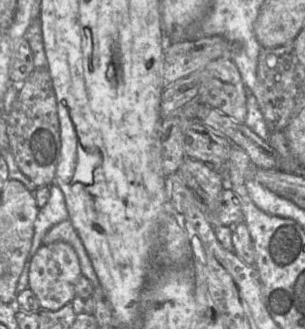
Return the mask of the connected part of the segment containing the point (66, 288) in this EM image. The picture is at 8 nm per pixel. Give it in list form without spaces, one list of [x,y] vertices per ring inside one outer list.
[[[66,242],[42,245],[33,256],[29,268],[29,289],[36,295],[40,309],[57,311],[76,297],[75,286],[81,275],[78,256]]]

